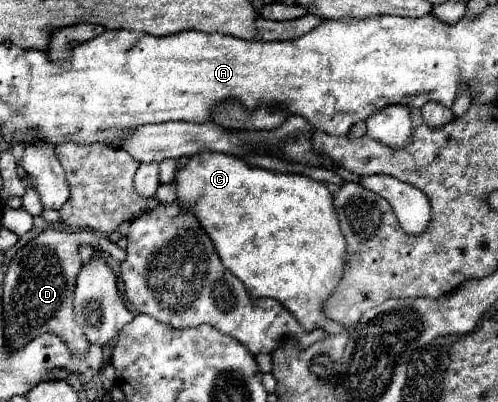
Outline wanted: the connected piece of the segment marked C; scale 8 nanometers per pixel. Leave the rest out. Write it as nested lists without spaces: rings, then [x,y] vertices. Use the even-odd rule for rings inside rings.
[[[204,150],[188,158],[186,166],[176,170],[176,194],[182,208],[192,210],[204,232],[220,250],[222,264],[244,282],[252,298],[278,300],[306,330],[324,326],[328,334],[340,334],[346,328],[324,316],[322,304],[332,294],[332,288],[344,274],[346,240],[340,232],[338,216],[332,204],[332,194],[324,182],[312,180],[304,174],[274,172],[264,168],[248,168],[250,164],[230,154]]]

